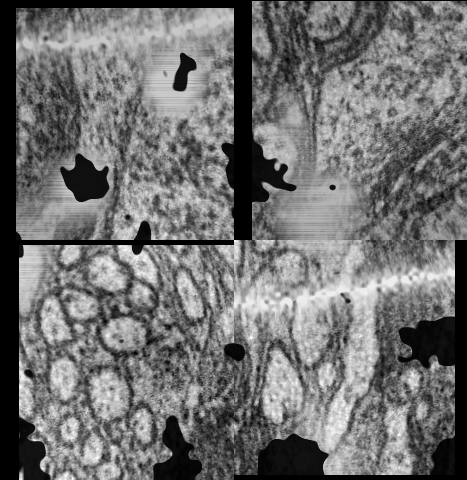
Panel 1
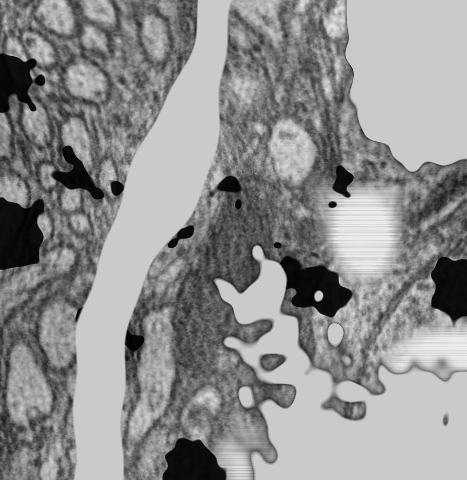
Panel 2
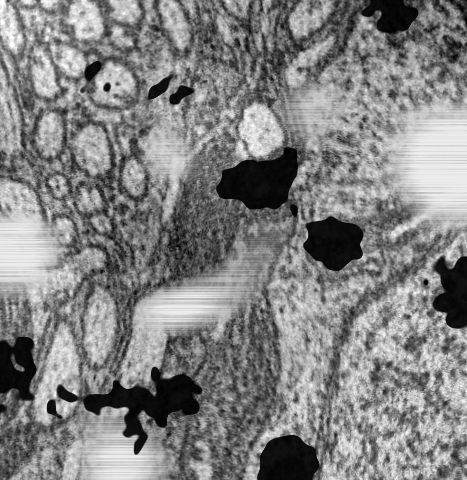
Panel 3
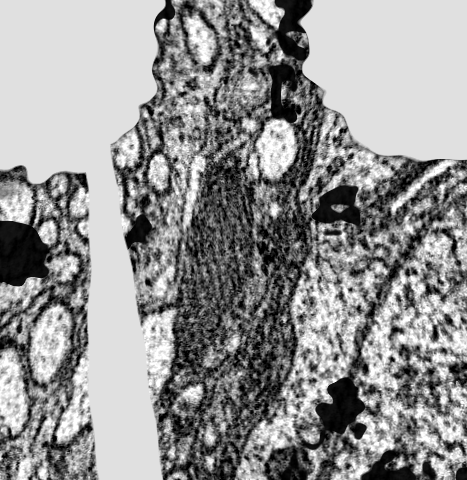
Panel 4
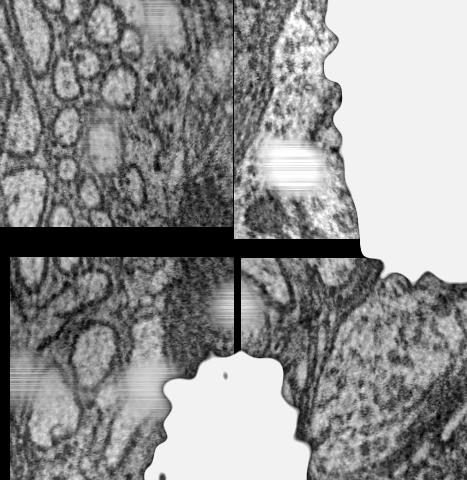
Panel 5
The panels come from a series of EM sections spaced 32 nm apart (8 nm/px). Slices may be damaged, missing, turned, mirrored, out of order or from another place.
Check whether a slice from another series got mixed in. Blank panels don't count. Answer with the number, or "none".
none

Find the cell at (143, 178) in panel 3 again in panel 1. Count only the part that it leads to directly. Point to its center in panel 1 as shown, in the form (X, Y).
(140, 421)

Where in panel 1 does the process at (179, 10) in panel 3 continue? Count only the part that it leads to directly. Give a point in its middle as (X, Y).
(192, 302)

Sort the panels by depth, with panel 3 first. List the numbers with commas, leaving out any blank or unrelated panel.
3, 4, 2, 5, 1

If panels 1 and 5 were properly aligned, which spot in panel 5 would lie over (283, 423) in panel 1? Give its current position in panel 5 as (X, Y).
(52, 451)

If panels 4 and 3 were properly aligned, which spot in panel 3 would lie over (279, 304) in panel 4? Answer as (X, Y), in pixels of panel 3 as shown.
(258, 287)

